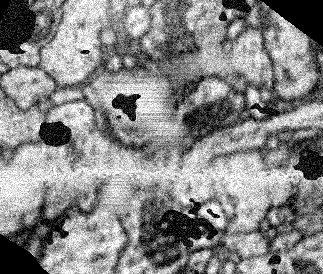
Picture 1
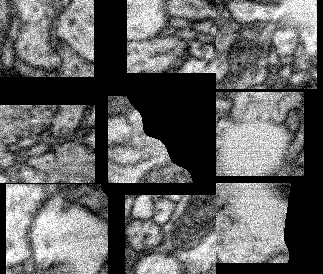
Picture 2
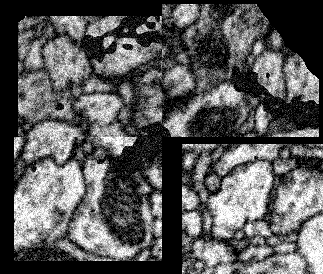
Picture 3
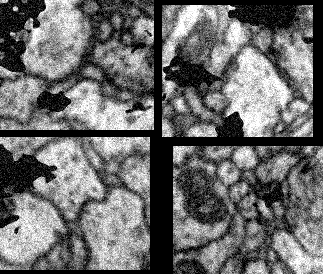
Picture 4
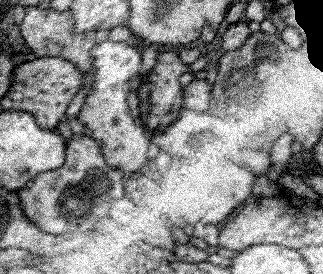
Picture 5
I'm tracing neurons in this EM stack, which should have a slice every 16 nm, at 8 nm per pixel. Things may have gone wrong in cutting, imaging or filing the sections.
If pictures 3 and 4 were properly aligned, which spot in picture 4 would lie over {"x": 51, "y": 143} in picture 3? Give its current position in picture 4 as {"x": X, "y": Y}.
{"x": 78, "y": 190}

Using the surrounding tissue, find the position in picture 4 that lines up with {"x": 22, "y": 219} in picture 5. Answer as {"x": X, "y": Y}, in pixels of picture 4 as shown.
{"x": 199, "y": 251}

